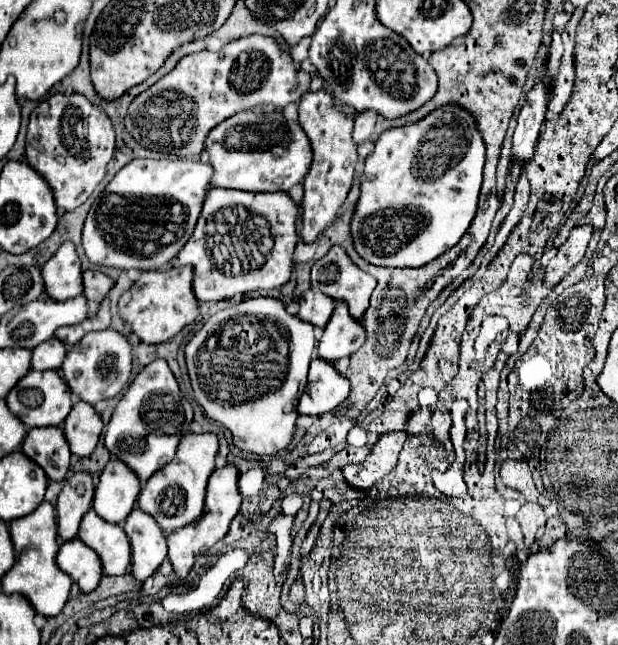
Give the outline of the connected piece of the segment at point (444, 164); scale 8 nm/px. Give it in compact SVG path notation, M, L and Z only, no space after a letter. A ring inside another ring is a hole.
M459 106L439 108L417 124L383 132L375 142L373 154L365 160L361 194L351 220L351 236L357 254L373 266L421 268L453 248L475 218L483 164L485 144L477 124L473 116Z

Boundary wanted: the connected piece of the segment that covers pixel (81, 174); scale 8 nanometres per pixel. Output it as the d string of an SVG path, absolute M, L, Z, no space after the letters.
M53 94L31 112L27 130L25 160L51 186L57 208L71 212L83 204L95 186L103 180L107 164L113 158L115 130L105 112L95 108L87 98L73 94Z

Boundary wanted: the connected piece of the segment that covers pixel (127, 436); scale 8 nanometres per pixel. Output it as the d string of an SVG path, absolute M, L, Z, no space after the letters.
M155 360L137 374L115 406L103 444L111 454L125 462L141 482L147 482L153 472L173 460L179 440L189 432L191 420L193 410L183 398L173 372L165 360Z

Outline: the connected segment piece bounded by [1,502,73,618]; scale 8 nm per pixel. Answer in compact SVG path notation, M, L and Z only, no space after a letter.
M49 502L39 504L39 508L19 520L11 520L9 534L15 548L15 564L3 576L1 590L5 594L21 594L33 606L33 610L45 618L57 616L71 590L71 578L55 564L55 556L59 550L57 544L57 524L55 524L55 508Z

